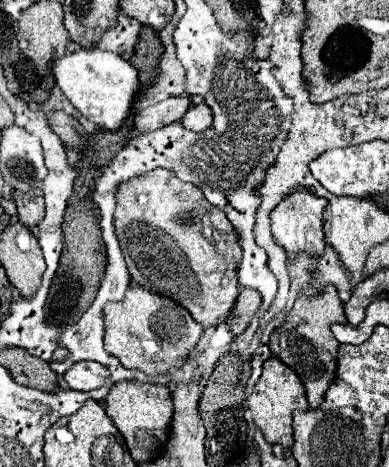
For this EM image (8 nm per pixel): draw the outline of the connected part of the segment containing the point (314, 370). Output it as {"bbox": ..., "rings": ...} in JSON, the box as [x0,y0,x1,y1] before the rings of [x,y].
{"bbox":[270,284,346,408],"rings":[[[328,284],[318,296],[304,296],[300,294],[294,302],[294,308],[288,312],[286,320],[272,332],[270,336],[270,350],[276,358],[288,364],[306,386],[306,396],[310,408],[318,408],[324,392],[332,384],[336,376],[336,356],[338,356],[338,340],[332,336],[332,324],[346,324],[344,306],[338,298],[338,292],[332,284]]]}

